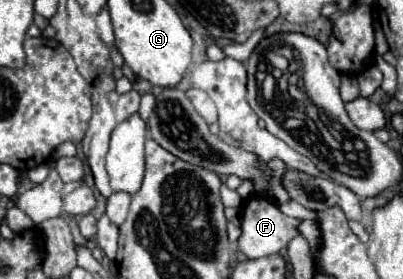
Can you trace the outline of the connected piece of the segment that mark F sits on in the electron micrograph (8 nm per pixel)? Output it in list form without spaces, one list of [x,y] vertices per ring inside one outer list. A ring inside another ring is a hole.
[[[253,195],[251,199],[245,201],[245,209],[243,209],[241,219],[243,219],[243,225],[241,225],[241,237],[239,237],[237,245],[239,245],[239,251],[243,251],[247,255],[247,259],[275,255],[291,241],[291,237],[297,235],[299,221],[283,215],[273,201],[269,201],[267,197],[261,197],[261,195]]]

